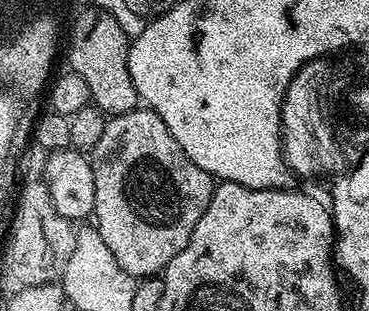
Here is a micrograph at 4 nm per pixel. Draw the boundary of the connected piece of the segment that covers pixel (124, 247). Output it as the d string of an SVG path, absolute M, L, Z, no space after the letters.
M136 109L124 115L112 115L101 133L101 141L89 152L95 186L95 210L93 224L116 263L132 277L155 277L185 249L201 213L209 205L215 192L216 180L205 169L201 169L177 145L173 133L161 121L157 112L150 109Z

